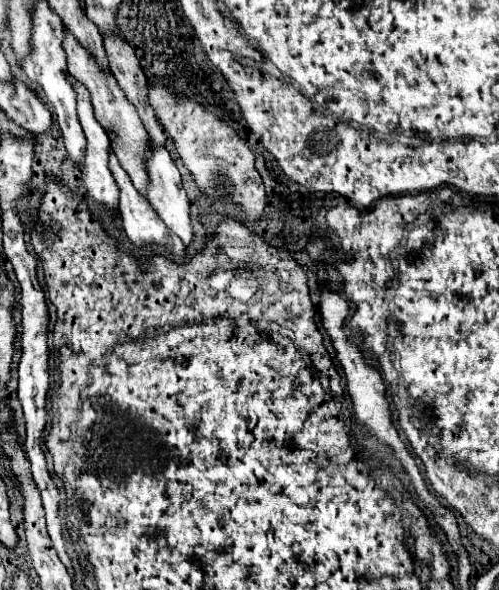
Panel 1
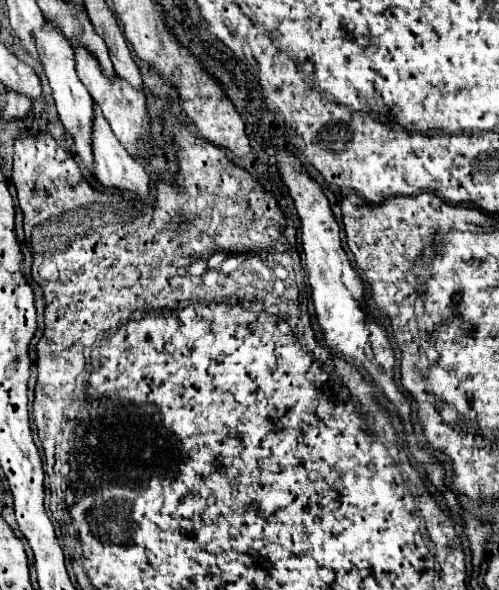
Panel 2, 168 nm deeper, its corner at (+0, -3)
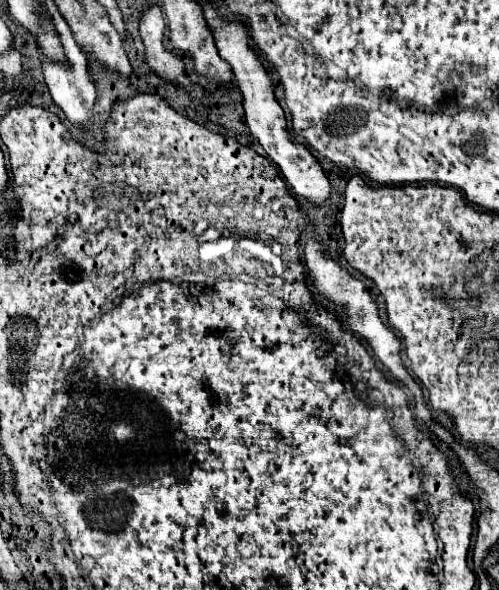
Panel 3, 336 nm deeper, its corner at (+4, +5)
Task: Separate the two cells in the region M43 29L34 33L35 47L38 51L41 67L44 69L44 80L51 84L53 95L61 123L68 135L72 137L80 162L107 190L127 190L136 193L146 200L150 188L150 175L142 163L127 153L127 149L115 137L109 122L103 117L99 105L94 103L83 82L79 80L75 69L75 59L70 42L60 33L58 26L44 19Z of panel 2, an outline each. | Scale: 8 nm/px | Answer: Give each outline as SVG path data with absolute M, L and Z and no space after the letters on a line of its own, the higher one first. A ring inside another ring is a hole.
M44 19L43 29L34 33L35 47L38 51L41 67L44 69L44 80L51 84L50 94L53 95L56 109L61 123L68 135L72 137L80 162L90 173L94 173L92 157L91 133L93 129L93 98L88 94L83 82L79 80L75 69L75 59L70 42L60 33L58 26L52 25L51 21Z
M93 103L93 129L91 133L92 157L94 163L94 177L106 187L107 190L127 190L136 193L139 198L146 200L150 188L150 175L142 163L127 153L127 149L115 137L109 122L103 117L99 105Z

